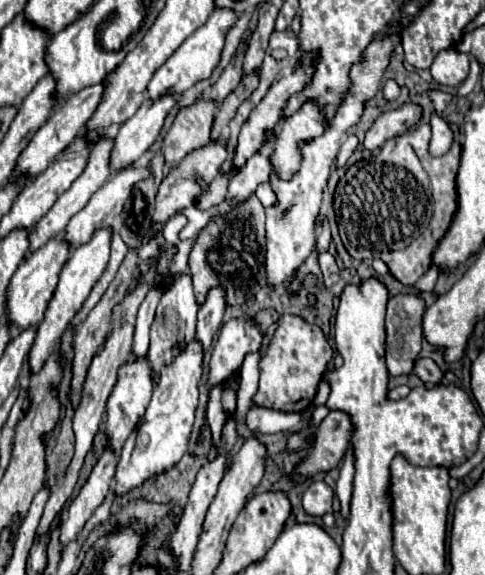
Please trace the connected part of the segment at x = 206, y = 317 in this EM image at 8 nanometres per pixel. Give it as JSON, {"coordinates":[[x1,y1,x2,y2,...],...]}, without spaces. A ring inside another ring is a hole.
{"coordinates":[[214,288,208,294,208,300,198,310,198,330,196,342,202,346,202,352,208,352,214,334,218,332,224,316,224,290]]}

